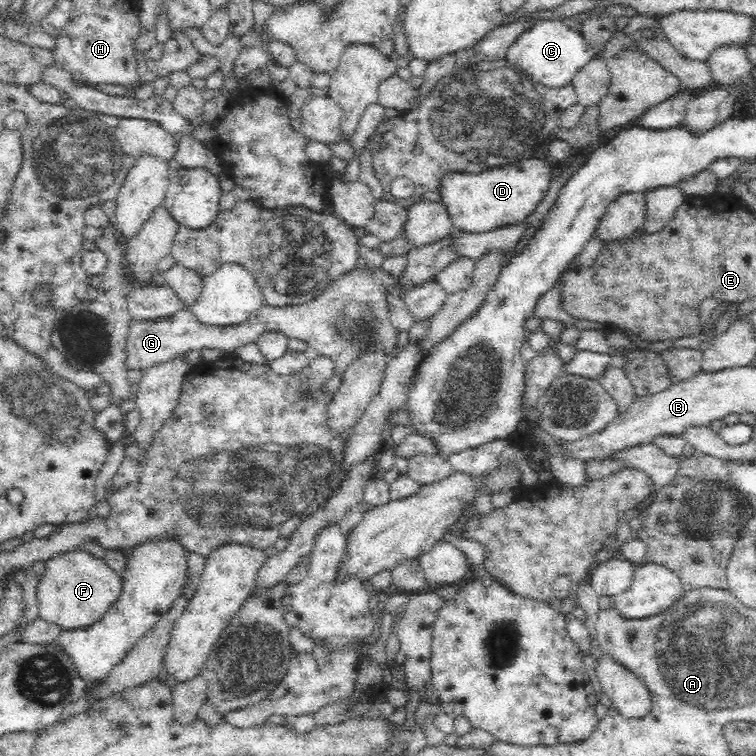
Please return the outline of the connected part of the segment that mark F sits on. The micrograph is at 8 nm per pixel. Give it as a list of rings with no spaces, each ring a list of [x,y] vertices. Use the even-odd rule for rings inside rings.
[[[70,551],[62,555],[53,557],[45,562],[45,571],[40,578],[37,587],[37,599],[39,602],[39,617],[50,624],[58,625],[62,631],[72,631],[76,629],[87,629],[97,620],[104,616],[104,613],[116,602],[120,596],[122,579],[112,568],[109,568],[103,559],[95,558],[85,551]]]

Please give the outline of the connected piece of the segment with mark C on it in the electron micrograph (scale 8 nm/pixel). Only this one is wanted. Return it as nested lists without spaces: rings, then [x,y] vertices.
[[[540,19],[520,33],[514,44],[510,44],[505,58],[516,68],[535,77],[545,87],[562,88],[564,85],[571,85],[572,78],[580,68],[599,55],[600,49],[589,47],[580,32],[563,21]]]

